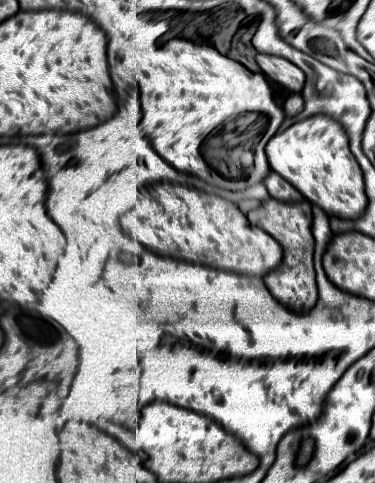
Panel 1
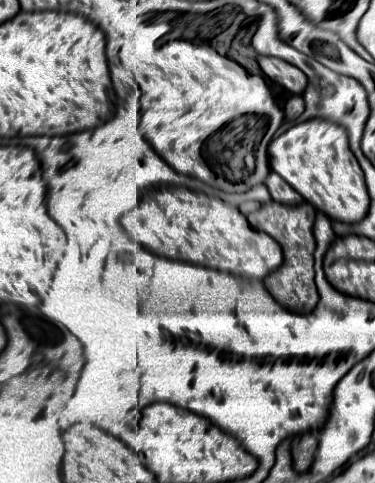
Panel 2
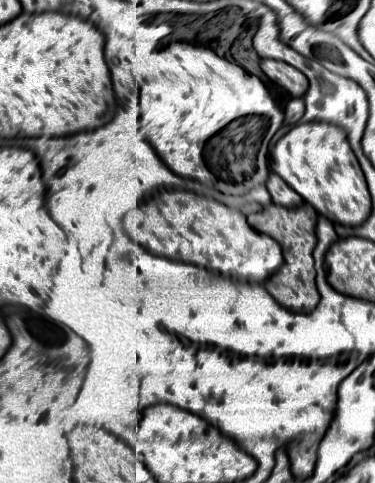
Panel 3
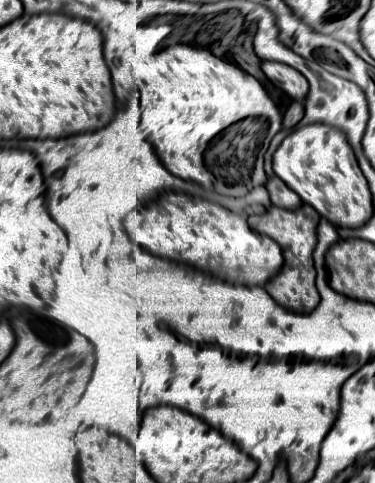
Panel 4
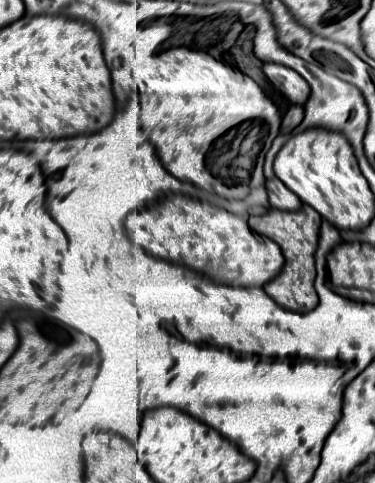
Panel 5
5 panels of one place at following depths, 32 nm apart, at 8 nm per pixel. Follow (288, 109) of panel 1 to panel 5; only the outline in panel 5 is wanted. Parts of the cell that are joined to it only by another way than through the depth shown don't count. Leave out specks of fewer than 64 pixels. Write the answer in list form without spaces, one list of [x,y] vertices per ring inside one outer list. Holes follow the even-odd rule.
[[[290,106],[290,110],[286,112],[286,116],[282,120],[282,130],[280,132],[290,134],[302,122],[302,118],[304,118],[304,108],[302,106]]]

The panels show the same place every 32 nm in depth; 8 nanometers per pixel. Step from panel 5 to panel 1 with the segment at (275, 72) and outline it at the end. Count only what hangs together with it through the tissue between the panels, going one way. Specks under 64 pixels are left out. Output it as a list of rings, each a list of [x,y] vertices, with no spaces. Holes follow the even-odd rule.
[[[258,54],[256,62],[270,80],[286,86],[290,92],[302,92],[306,76],[304,76],[304,72],[300,68],[292,66],[288,60],[280,58],[280,56]]]

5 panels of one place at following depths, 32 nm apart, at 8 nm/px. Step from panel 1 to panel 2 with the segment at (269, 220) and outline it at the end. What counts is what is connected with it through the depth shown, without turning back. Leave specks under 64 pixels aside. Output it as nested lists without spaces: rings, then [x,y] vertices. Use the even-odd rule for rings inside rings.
[[[268,202],[260,210],[248,214],[250,226],[272,236],[282,246],[282,252],[284,252],[282,266],[264,278],[264,286],[278,304],[298,314],[308,314],[318,304],[318,290],[314,284],[314,258],[312,258],[312,252],[316,248],[316,240],[312,234],[314,218],[316,218],[316,210],[308,202],[302,202],[298,206]]]

